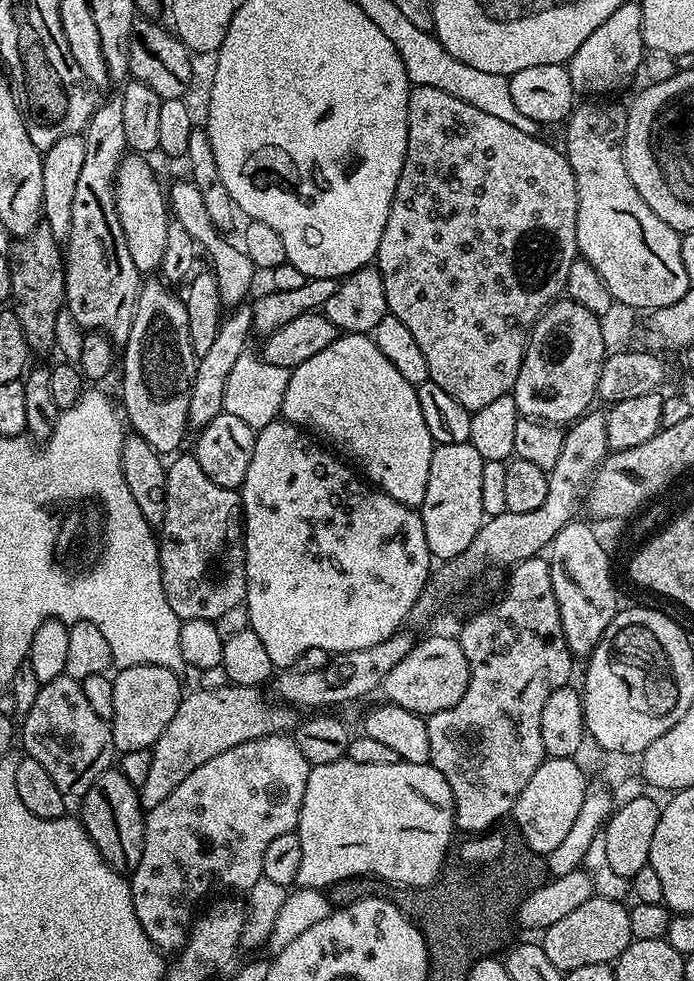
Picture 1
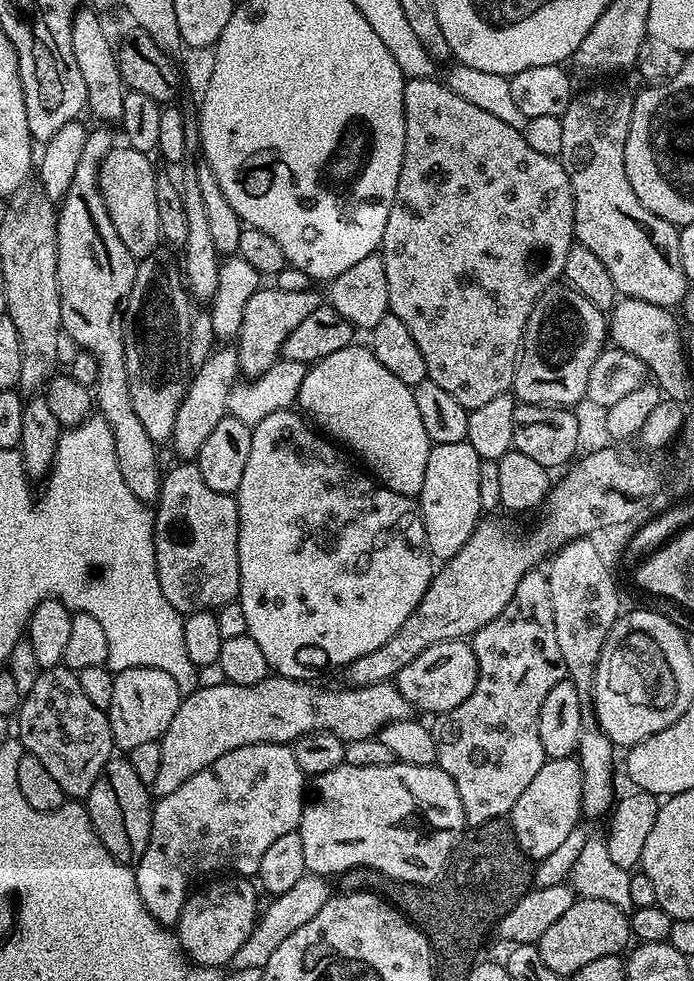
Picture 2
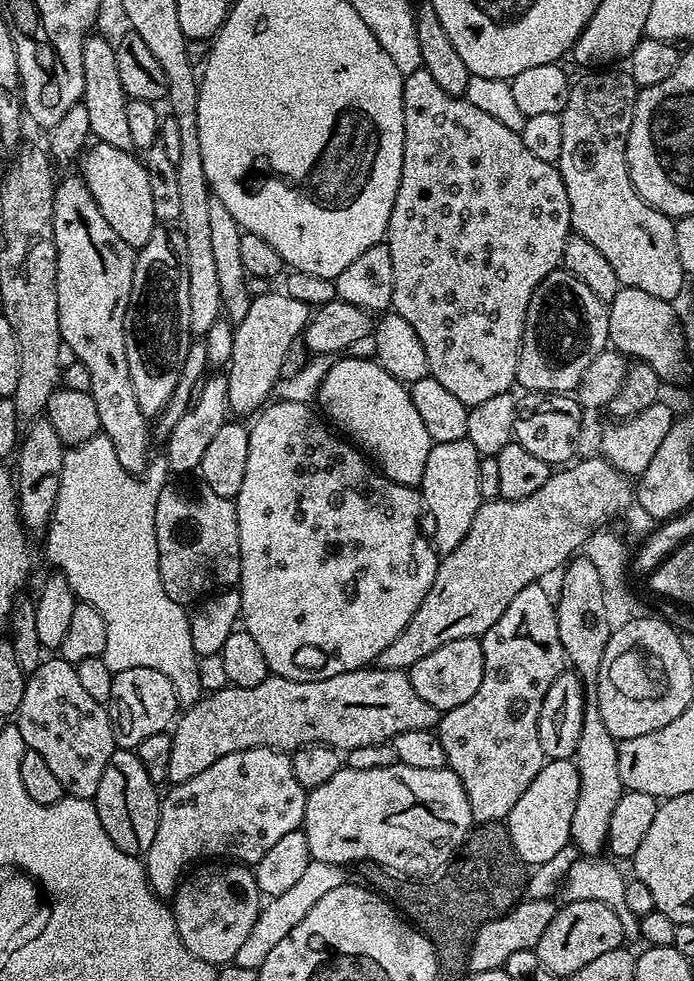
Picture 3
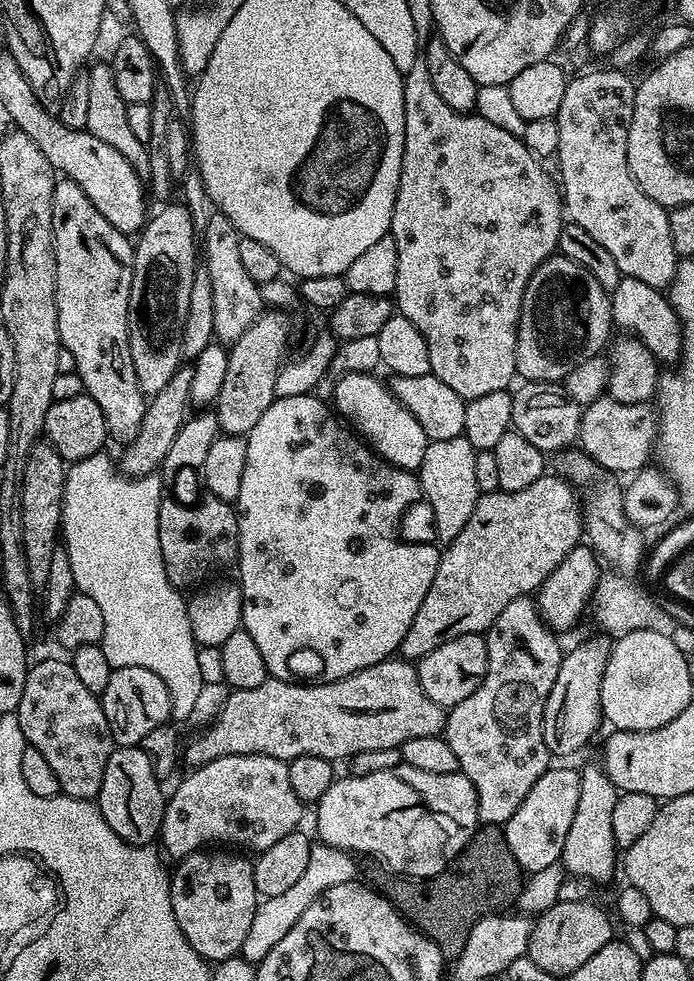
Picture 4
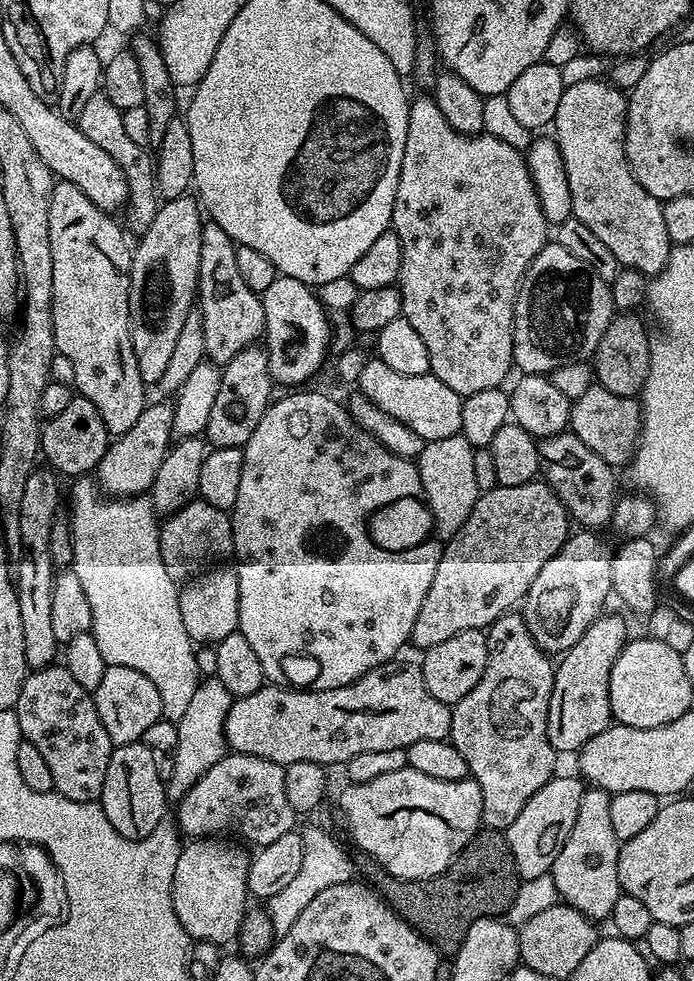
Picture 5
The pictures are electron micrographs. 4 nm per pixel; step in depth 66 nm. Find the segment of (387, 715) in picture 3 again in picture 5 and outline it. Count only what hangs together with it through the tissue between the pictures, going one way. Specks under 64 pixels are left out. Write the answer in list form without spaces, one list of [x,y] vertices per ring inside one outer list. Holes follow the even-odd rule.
[[[403,658],[380,664],[346,686],[317,692],[268,684],[254,690],[254,694],[235,697],[228,705],[224,727],[224,739],[233,753],[257,756],[281,766],[303,760],[325,766],[344,766],[350,758],[354,758],[354,754],[366,754],[366,750],[406,750],[414,742],[426,742],[426,738],[447,740],[451,735],[451,707],[446,702],[438,702],[438,698],[426,690],[426,678],[422,678],[420,664],[407,664]]]

